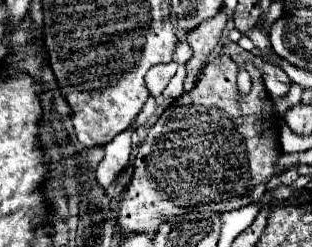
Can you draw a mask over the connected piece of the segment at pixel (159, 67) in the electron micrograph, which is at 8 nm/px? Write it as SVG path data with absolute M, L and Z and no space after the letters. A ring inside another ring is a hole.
M169 62L169 64L155 64L147 76L145 76L145 82L147 82L147 88L151 92L151 96L159 96L165 86L169 84L169 80L173 78L177 70L177 62Z

